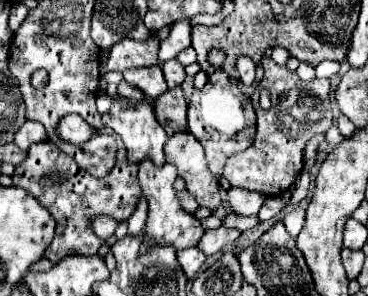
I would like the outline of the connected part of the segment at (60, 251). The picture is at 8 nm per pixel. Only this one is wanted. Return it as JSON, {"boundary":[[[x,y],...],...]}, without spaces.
{"boundary":[[[119,147],[117,151],[115,167],[103,179],[95,179],[93,175],[87,175],[87,171],[81,171],[79,165],[71,159],[69,167],[59,167],[57,173],[45,173],[43,177],[39,177],[37,185],[23,185],[23,187],[27,187],[29,193],[35,199],[39,199],[39,203],[57,221],[55,239],[45,251],[45,257],[51,263],[57,263],[67,255],[77,255],[77,257],[95,255],[103,241],[91,233],[89,219],[95,215],[111,215],[113,219],[129,219],[141,195],[141,187],[137,185],[137,167],[135,163],[127,163],[127,153],[123,147]]]}

